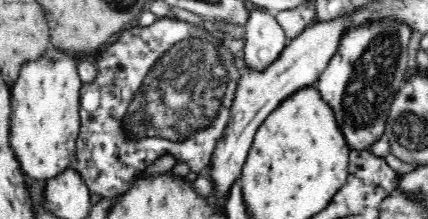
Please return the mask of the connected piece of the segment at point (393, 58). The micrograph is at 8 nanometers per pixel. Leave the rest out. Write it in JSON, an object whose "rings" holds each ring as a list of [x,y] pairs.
{"rings":[[[387,18],[348,28],[336,54],[314,84],[320,98],[332,109],[338,129],[351,150],[368,151],[384,134],[394,94],[409,77],[407,62],[411,34],[409,26]]]}

